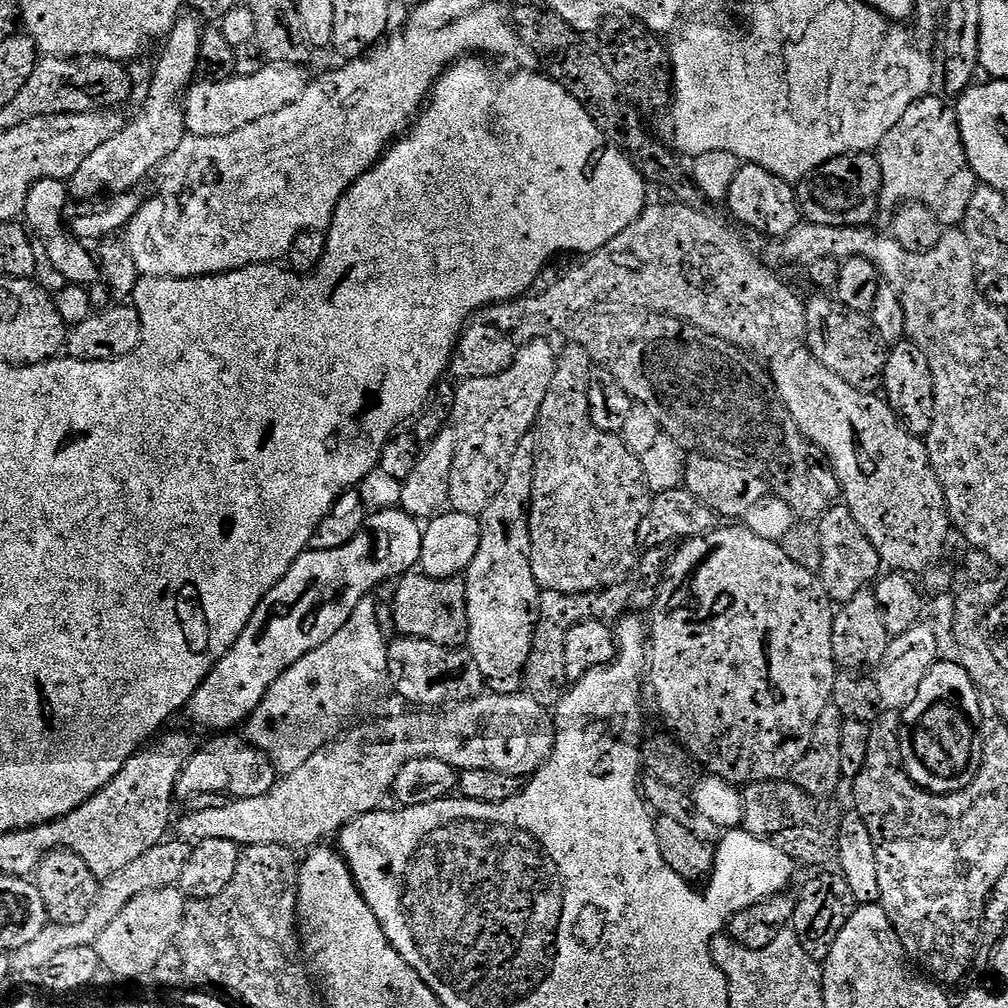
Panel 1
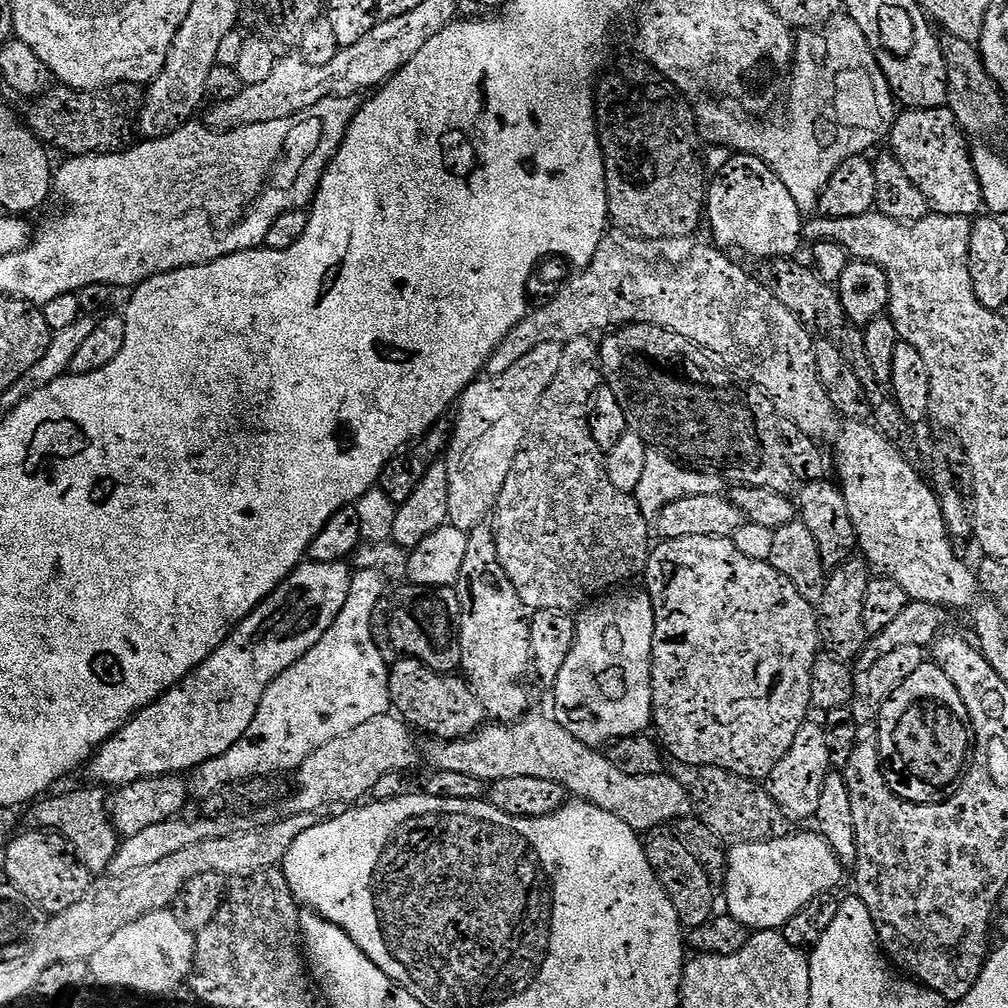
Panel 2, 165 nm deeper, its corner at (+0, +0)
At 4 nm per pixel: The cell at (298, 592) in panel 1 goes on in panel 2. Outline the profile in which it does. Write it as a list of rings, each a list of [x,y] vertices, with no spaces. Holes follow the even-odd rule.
[[[344,562],[299,564],[210,658],[96,749],[86,768],[93,781],[100,786],[123,786],[151,776],[184,774],[226,754],[254,722],[262,694],[274,678],[307,654],[342,614],[354,573],[348,566]]]

